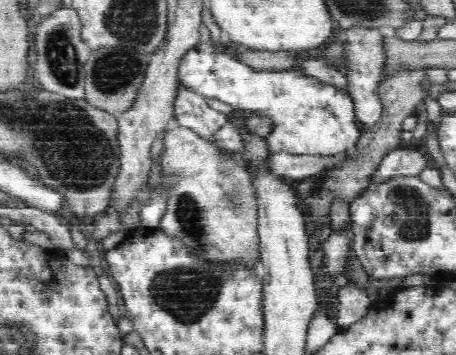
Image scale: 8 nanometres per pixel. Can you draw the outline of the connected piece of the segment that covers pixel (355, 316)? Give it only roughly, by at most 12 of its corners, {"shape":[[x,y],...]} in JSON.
{"shape":[[341,287],[334,320],[341,329],[363,319],[373,304],[363,287]]}

